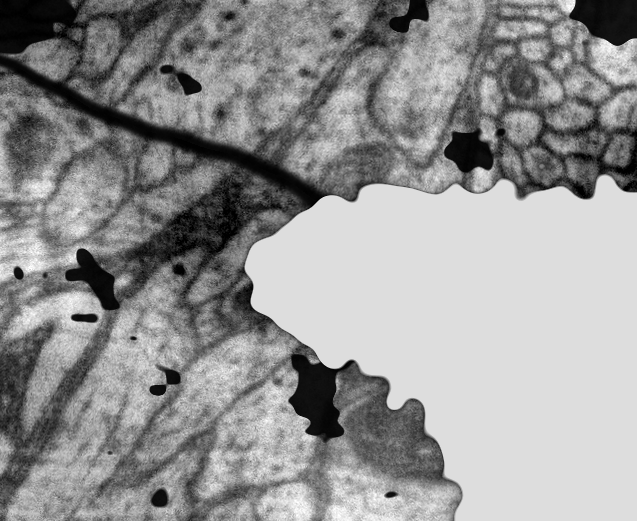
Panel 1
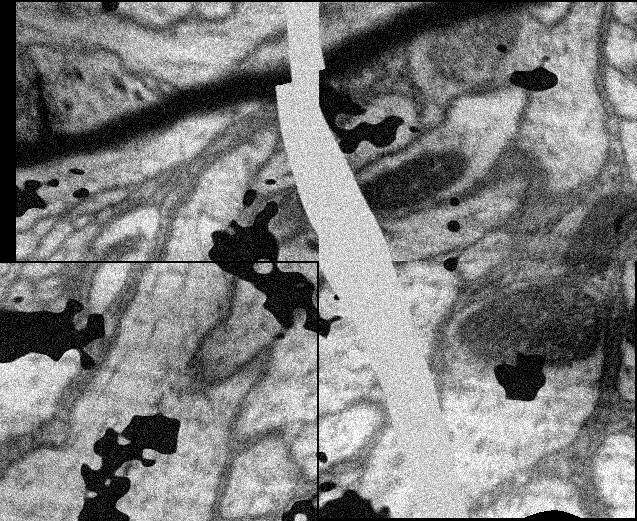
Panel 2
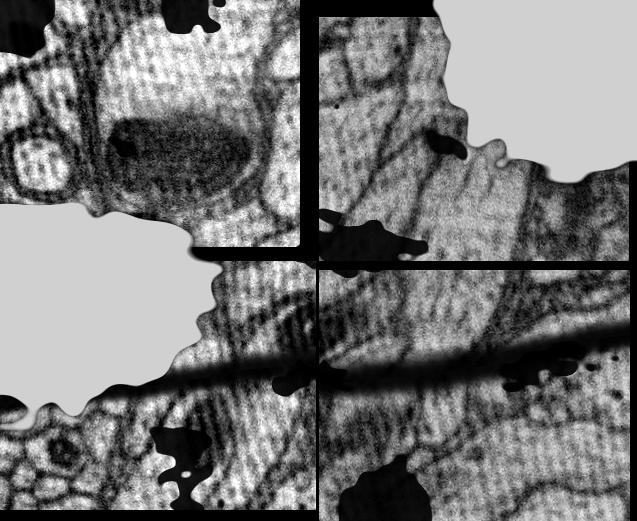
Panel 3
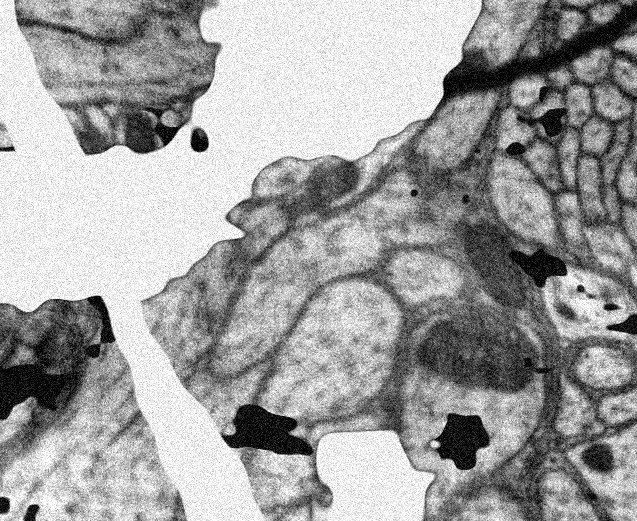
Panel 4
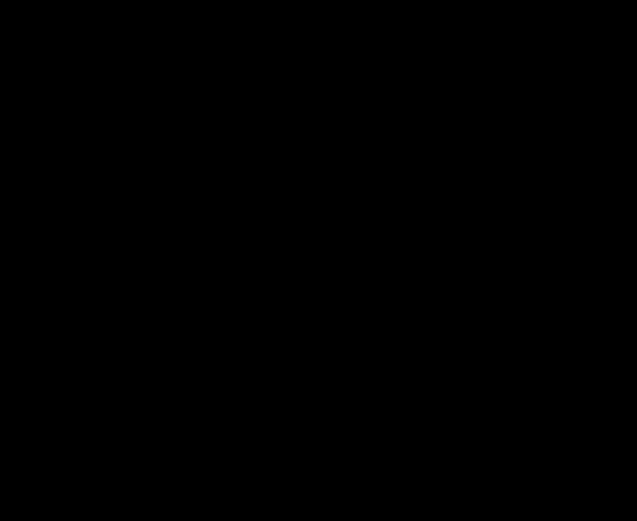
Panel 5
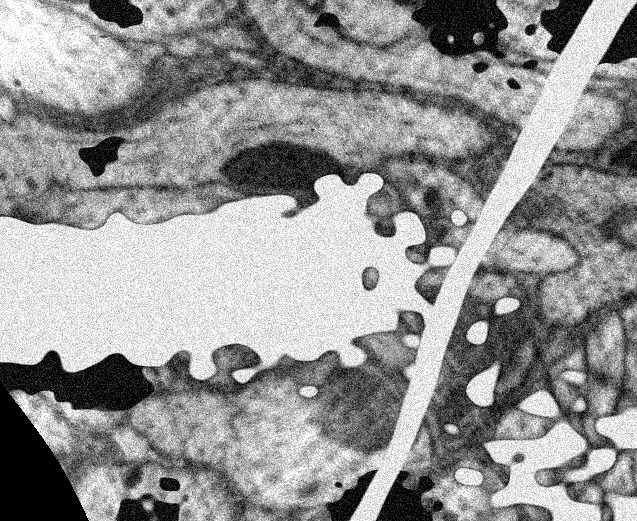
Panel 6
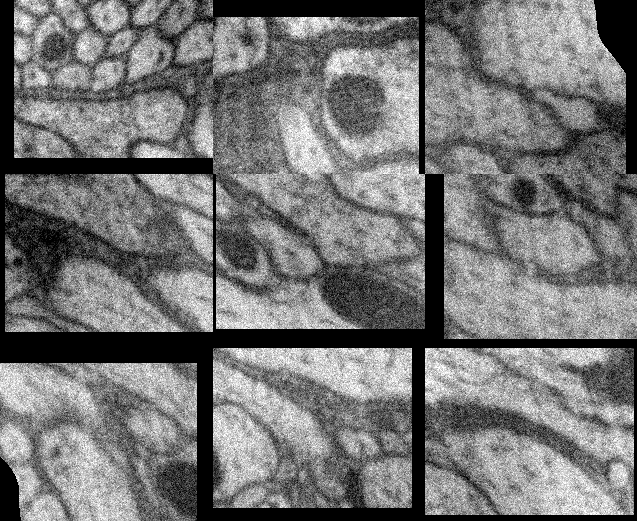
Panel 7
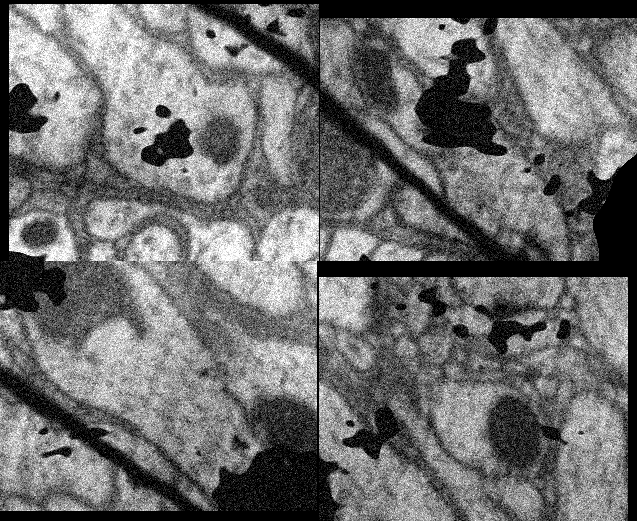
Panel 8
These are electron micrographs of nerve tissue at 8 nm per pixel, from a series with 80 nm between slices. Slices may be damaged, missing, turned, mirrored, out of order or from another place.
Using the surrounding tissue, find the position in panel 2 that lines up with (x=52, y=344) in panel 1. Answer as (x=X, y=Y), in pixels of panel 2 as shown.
(x=105, y=269)

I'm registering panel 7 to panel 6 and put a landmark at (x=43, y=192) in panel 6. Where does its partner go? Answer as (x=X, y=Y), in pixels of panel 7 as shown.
(x=610, y=405)

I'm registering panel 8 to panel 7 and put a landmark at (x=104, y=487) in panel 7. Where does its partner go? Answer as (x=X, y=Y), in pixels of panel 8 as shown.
(x=583, y=453)

